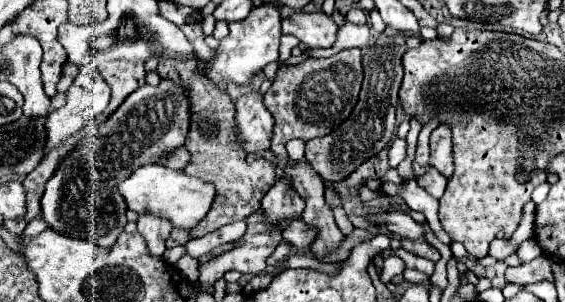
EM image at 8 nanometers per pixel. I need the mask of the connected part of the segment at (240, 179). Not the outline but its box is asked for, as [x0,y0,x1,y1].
[157,60,275,248]

